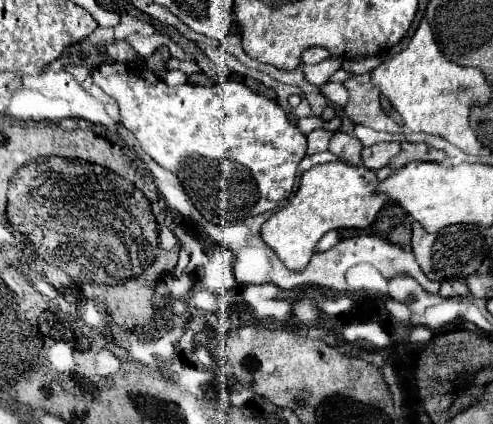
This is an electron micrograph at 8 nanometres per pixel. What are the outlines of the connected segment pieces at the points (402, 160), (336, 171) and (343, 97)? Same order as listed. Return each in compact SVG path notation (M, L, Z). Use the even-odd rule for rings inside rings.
M403 142L401 144L401 152L391 160L391 168L397 170L409 162L415 162L415 160L431 160L431 162L445 162L445 152L443 150L437 150L437 148L431 148L427 144L411 144L411 142Z
M343 160L317 164L303 172L293 200L279 212L271 214L263 224L261 238L289 270L299 272L307 266L325 232L339 228L367 228L375 220L387 200L385 194L377 192L377 186L377 174L365 166L351 166Z
M327 82L327 84L323 84L321 86L321 94L325 98L329 98L335 106L345 106L345 102L347 102L347 90L339 82Z

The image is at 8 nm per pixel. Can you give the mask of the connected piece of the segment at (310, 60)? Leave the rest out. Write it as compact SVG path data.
M313 46L313 48L305 48L301 52L301 62L303 64L317 64L317 62L321 62L325 58L329 58L329 52L325 48L315 48Z

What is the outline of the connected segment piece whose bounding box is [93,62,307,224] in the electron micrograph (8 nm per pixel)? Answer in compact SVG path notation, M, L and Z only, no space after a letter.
M137 62L101 64L93 70L93 82L117 100L121 110L121 124L139 140L143 150L157 164L179 176L179 180L187 186L187 194L195 208L199 208L199 212L209 222L227 224L245 220L251 216L251 212L263 214L267 210L275 210L279 202L291 194L297 166L307 154L307 138L299 132L297 126L289 124L279 104L261 94L255 94L243 82L227 80L213 86L183 84L171 88L161 84L157 74Z

